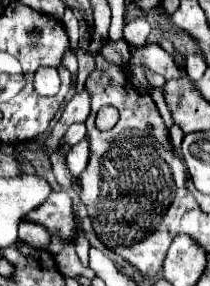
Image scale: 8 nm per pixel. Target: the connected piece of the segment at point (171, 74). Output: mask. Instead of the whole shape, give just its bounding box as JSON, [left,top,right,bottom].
[132,44,182,80]

